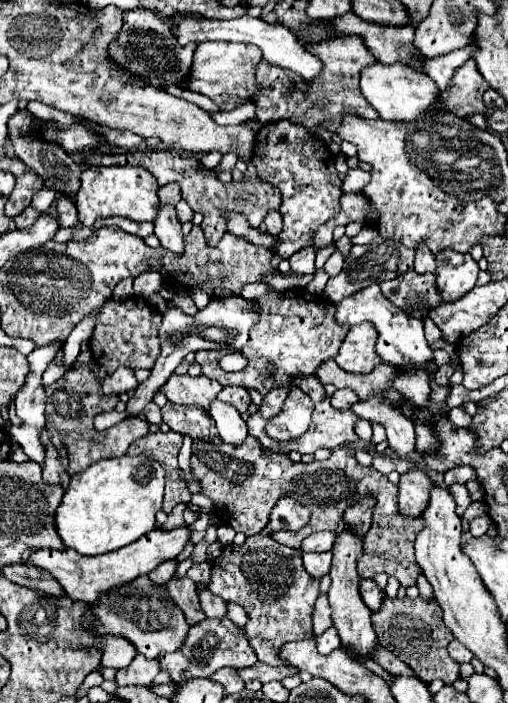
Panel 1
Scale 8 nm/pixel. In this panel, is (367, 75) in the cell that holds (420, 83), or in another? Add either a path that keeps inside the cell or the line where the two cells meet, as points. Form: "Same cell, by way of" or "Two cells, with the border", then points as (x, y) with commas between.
Same cell, by way of (413, 76)

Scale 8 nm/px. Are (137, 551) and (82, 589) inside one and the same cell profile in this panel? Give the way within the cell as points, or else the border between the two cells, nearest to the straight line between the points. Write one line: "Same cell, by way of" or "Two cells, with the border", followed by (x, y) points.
Same cell, by way of (88, 587)

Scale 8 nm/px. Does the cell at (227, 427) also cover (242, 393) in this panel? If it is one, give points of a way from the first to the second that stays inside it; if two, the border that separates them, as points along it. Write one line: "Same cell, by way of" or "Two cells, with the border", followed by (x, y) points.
Two cells, with the border (217, 399), (226, 404), (231, 404), (231, 407), (236, 408), (241, 415)

